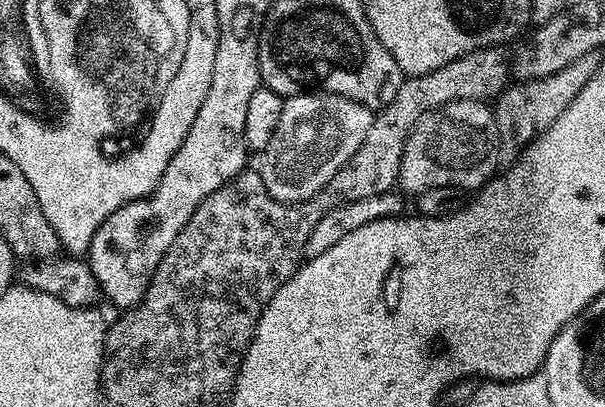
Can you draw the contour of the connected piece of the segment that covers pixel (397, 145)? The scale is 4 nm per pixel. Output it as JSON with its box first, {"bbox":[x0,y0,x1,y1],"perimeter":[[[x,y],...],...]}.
{"bbox":[327,45,510,202],"perimeter":[[[503,45],[487,46],[434,72],[405,77],[402,88],[398,88],[398,96],[394,96],[394,100],[390,100],[390,104],[386,104],[373,117],[370,132],[366,132],[366,140],[362,140],[362,148],[358,148],[358,152],[354,152],[348,163],[330,179],[327,193],[332,193],[336,200],[349,202],[392,190],[400,180],[400,161],[408,134],[418,124],[420,117],[445,106],[447,102],[495,99],[509,85],[510,54],[504,50],[507,49]]]}

